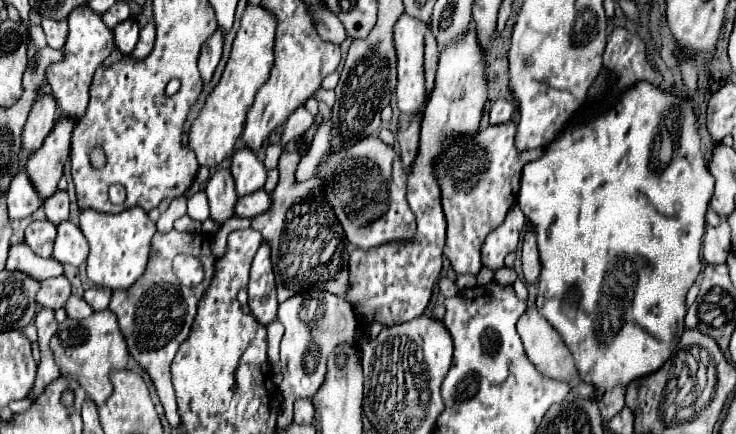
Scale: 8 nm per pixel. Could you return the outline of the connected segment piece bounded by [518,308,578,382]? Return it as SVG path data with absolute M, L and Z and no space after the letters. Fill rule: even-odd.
M528 308L518 320L518 334L524 342L526 356L540 374L552 380L578 382L574 360L558 332L534 308Z

